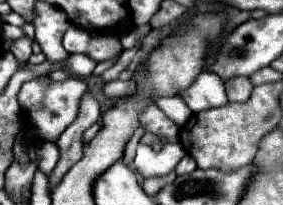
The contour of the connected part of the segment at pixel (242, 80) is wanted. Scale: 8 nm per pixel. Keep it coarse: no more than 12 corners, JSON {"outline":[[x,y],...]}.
{"outline":[[246,76],[226,80],[230,102],[246,102],[252,82]]}

